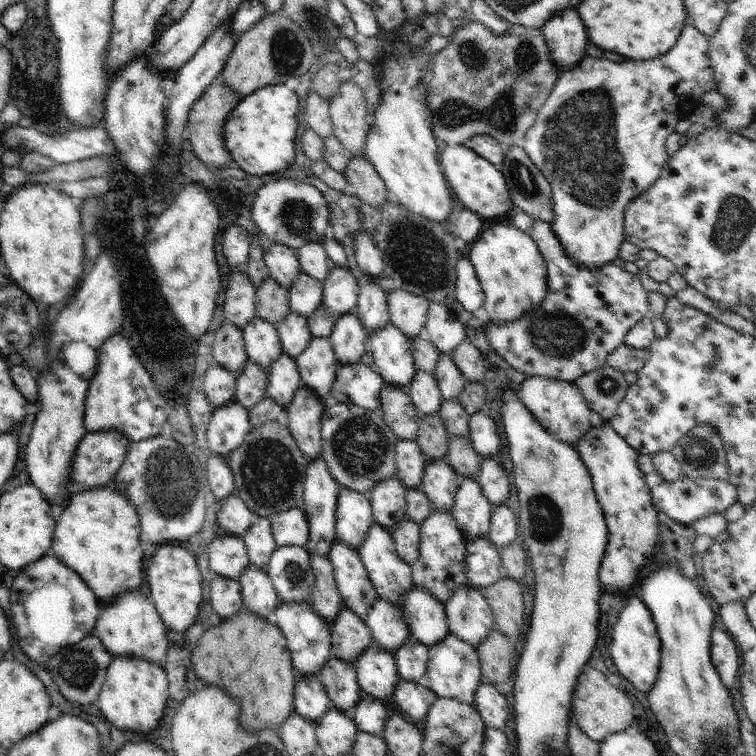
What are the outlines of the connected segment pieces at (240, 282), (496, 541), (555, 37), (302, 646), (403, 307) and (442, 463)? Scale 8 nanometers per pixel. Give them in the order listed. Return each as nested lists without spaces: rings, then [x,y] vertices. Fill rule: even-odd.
[[[240,268],[230,274],[223,303],[225,322],[244,328],[256,314],[256,286],[248,274]]]
[[[505,504],[493,508],[487,536],[499,551],[515,539],[521,539],[517,513],[516,509]]]
[[[577,8],[554,14],[548,24],[544,24],[542,32],[558,76],[574,70],[587,55],[586,48],[590,41]]]
[[[280,602],[272,614],[272,620],[286,637],[287,648],[291,653],[292,664],[297,676],[314,676],[327,664],[332,657],[331,624],[312,610],[312,604],[307,602]]]
[[[400,288],[387,297],[389,322],[413,339],[422,335],[429,310],[429,300]]]
[[[445,458],[427,460],[422,476],[422,489],[432,502],[431,509],[448,510],[454,504],[454,494],[460,488],[462,477],[450,466]]]

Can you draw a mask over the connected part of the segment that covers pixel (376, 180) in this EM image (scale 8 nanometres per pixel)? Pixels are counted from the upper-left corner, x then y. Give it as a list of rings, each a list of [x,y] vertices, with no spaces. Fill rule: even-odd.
[[[365,156],[351,157],[343,174],[348,179],[351,193],[362,202],[370,206],[382,206],[384,202],[387,202],[389,191],[386,184]]]

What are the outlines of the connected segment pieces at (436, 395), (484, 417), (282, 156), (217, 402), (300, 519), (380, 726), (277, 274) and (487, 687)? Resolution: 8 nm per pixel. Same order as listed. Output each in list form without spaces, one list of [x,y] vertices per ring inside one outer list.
[[[417,369],[407,390],[418,414],[434,416],[438,413],[443,398],[433,374]]]
[[[481,409],[469,417],[470,439],[478,456],[490,458],[500,449],[504,440],[500,438],[500,430],[496,422]]]
[[[285,84],[268,85],[256,90],[254,94],[248,95],[240,101],[240,104],[231,110],[226,124],[224,124],[224,146],[228,154],[232,156],[234,164],[246,173],[247,177],[262,177],[270,174],[278,174],[290,168],[296,154],[296,130],[298,130],[298,110],[302,98],[296,95]]]
[[[215,363],[208,368],[203,390],[214,409],[230,404],[230,400],[235,398],[236,379],[237,375],[234,372],[228,372],[220,364]]]
[[[292,508],[292,510],[273,516],[270,520],[277,547],[306,548],[309,539],[309,524],[304,509]]]
[[[362,692],[360,702],[356,704],[352,712],[354,722],[357,724],[359,732],[376,734],[382,737],[386,720],[388,720],[388,710],[382,700],[372,698],[370,694]]]
[[[272,244],[269,251],[264,253],[264,264],[268,267],[270,276],[286,290],[289,290],[298,274],[303,272],[297,252],[284,244]]]
[[[480,682],[474,696],[474,708],[487,727],[503,729],[510,712],[510,698],[506,700],[494,684]]]

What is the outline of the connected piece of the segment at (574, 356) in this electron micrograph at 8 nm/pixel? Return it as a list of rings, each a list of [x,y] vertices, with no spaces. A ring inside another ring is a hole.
[[[535,221],[527,232],[534,240],[547,266],[548,294],[544,302],[524,314],[520,320],[506,324],[485,324],[484,334],[494,348],[512,368],[527,377],[542,376],[554,380],[575,383],[583,374],[598,370],[607,364],[608,355],[624,342],[624,336],[644,315],[650,314],[648,295],[638,275],[629,273],[616,265],[607,264],[594,270],[580,266],[576,260],[564,254],[559,238],[548,222]]]

